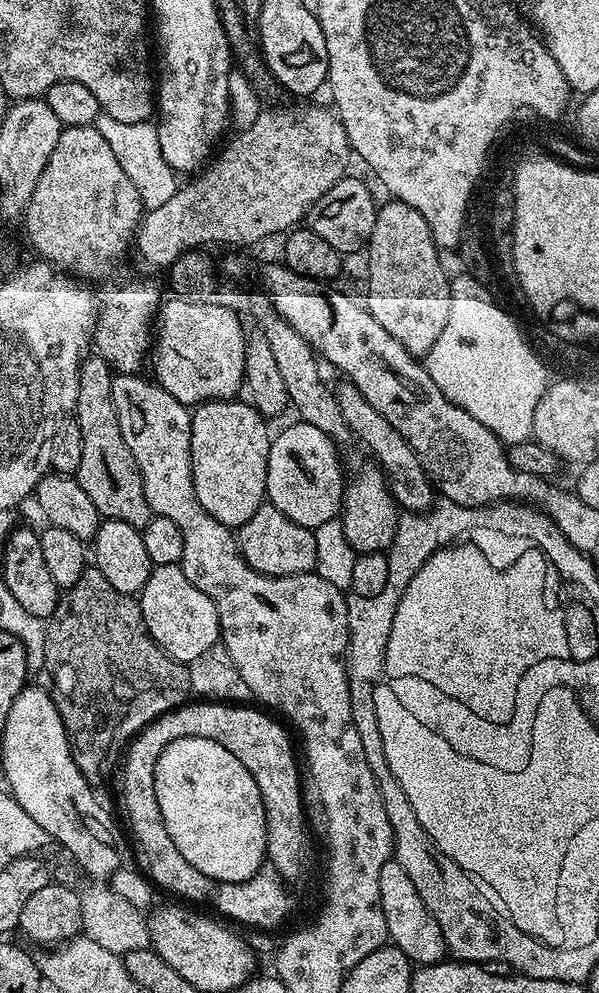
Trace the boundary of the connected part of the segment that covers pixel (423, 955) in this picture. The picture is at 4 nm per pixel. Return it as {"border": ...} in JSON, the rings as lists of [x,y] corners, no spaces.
{"border":[[[395,858],[382,866],[382,874],[378,874],[378,894],[380,905],[386,918],[388,939],[402,954],[406,954],[413,965],[439,964],[445,959],[446,945],[442,938],[442,930],[436,919],[426,910],[426,902],[418,898],[418,890],[414,890],[414,882],[410,882],[406,870],[402,870]]]}

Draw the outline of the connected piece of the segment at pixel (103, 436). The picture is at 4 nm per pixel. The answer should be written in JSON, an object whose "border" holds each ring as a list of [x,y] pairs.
{"border":[[[99,354],[85,355],[80,363],[78,398],[74,419],[82,434],[82,462],[74,479],[86,490],[90,502],[98,506],[101,517],[106,520],[130,522],[130,526],[143,530],[153,520],[154,513],[146,502],[146,490],[142,490],[142,474],[126,438],[122,438],[122,426],[118,426],[118,414],[112,401],[112,378],[114,372]]]}

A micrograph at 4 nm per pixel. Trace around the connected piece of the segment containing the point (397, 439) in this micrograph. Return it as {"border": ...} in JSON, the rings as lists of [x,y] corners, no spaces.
{"border":[[[340,382],[340,385],[335,385],[334,391],[338,407],[342,410],[342,418],[346,418],[346,426],[350,426],[357,441],[361,440],[365,444],[363,447],[370,453],[371,459],[384,469],[397,505],[408,512],[427,512],[434,503],[434,485],[424,471],[418,454],[414,454],[402,434],[398,434],[398,430],[394,430],[394,426],[390,426],[390,422],[386,422],[386,418],[382,418],[382,414],[378,414],[378,410],[374,410],[366,398],[362,398],[362,390],[358,390],[358,386]]]}

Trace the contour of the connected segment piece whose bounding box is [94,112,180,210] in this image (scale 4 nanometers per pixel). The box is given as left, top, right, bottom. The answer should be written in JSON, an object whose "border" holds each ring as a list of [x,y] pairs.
{"border":[[[102,112],[96,119],[94,127],[109,143],[114,158],[120,163],[126,176],[134,183],[146,210],[158,209],[167,199],[174,196],[180,184],[176,173],[162,157],[157,130],[151,121],[142,123],[119,122],[118,119]]]}

